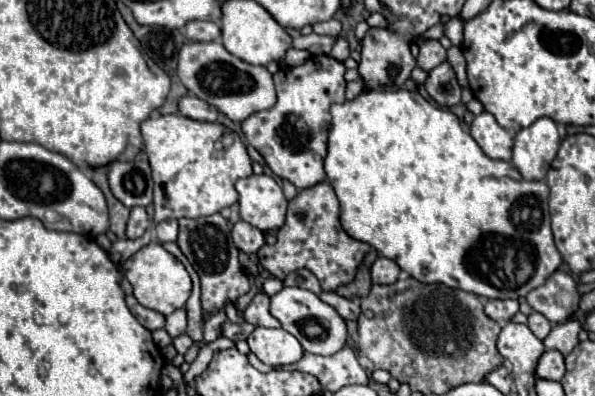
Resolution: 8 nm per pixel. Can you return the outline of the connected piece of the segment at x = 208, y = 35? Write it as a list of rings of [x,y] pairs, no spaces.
[[[190,21],[186,23],[184,33],[192,41],[214,41],[220,37],[220,27],[212,21]]]

